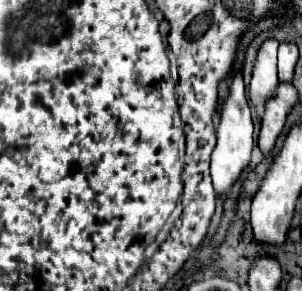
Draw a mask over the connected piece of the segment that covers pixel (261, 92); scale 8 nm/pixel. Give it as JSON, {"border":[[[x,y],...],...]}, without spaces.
{"border":[[[267,40],[255,60],[255,68],[253,68],[253,78],[251,78],[251,86],[249,86],[249,100],[259,116],[259,120],[263,118],[265,112],[265,104],[275,96],[277,92],[277,42],[275,40]]]}

